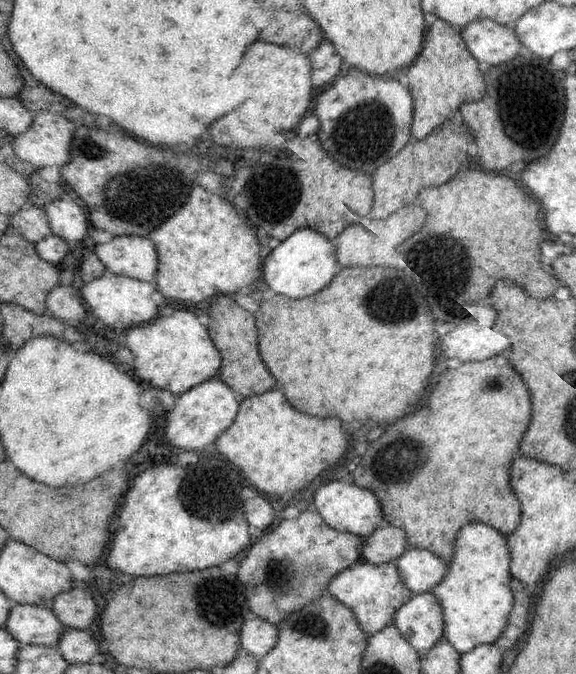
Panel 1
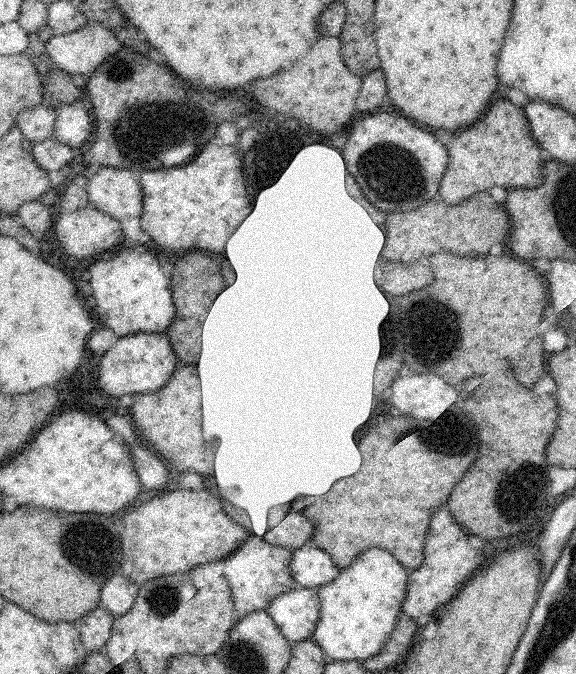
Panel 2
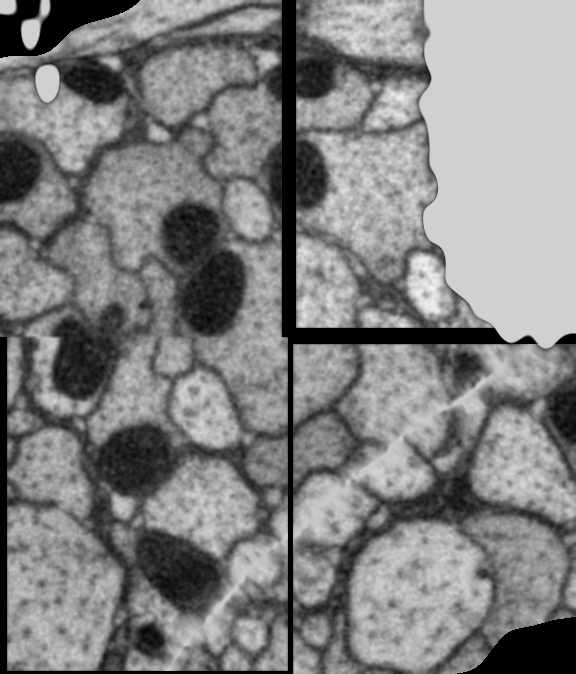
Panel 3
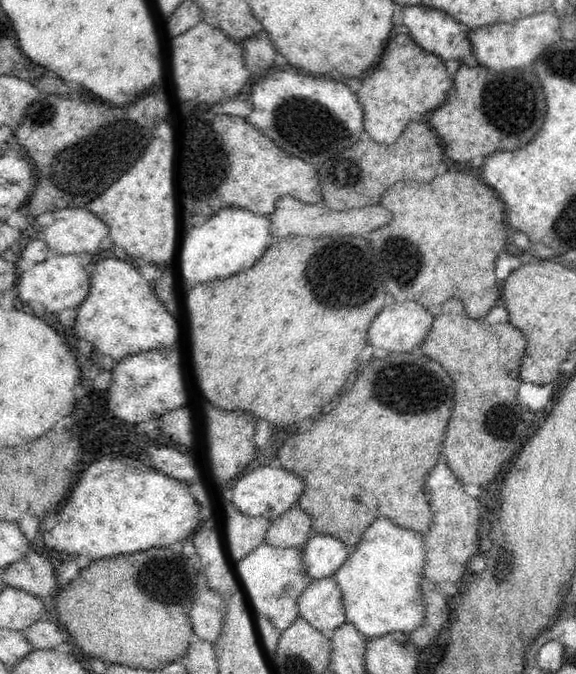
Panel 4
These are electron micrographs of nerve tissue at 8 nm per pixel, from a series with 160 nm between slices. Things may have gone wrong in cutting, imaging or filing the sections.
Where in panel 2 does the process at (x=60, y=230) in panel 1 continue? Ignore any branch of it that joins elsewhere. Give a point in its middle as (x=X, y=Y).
(x=73, y=128)

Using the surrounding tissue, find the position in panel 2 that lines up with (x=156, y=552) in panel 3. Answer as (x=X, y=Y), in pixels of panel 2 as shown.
(x=172, y=116)

